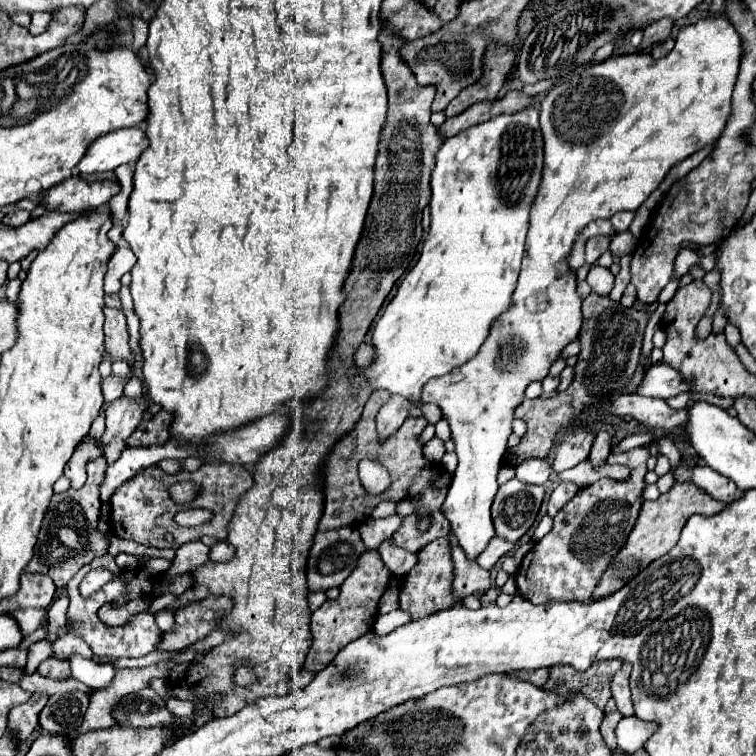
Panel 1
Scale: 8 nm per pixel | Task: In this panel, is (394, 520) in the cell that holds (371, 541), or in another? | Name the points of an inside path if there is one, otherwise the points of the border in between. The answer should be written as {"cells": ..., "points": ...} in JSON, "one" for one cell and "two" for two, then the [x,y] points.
{"cells":"one","points":[[378,530]]}

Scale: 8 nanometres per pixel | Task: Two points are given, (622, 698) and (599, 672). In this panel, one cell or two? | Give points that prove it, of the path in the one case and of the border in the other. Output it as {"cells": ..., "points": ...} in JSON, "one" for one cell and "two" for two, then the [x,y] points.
{"cells":"two","points":[[612,698],[612,679],[614,678],[614,675],[622,668],[622,665],[625,662]]}

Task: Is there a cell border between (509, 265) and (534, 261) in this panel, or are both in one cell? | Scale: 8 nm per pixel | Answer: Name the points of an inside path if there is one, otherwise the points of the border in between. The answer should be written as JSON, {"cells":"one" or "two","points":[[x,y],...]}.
{"cells":"two","points":[[497,319],[512,304],[512,295],[520,276],[521,262],[523,256],[525,256],[525,240],[529,229],[531,207]]}

